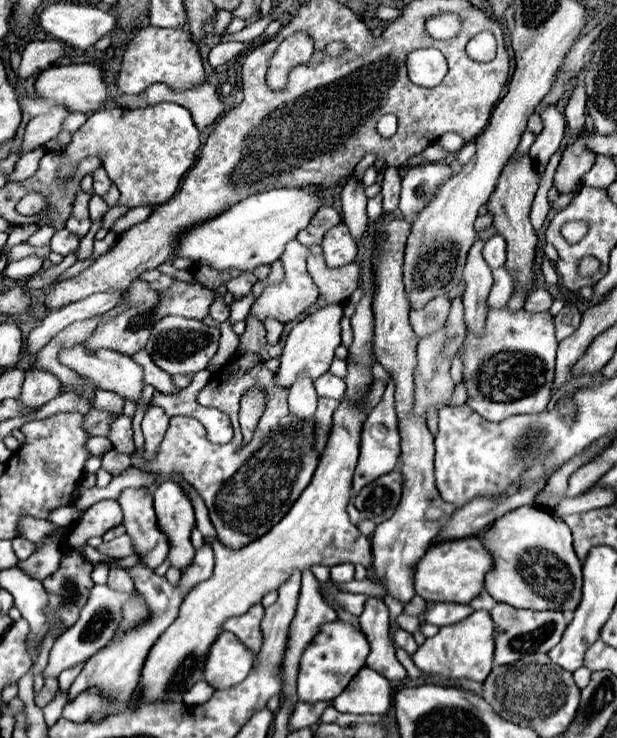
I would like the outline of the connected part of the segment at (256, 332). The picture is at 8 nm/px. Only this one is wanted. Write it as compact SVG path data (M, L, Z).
M248 315L245 322L245 332L239 336L239 346L235 350L235 356L239 356L239 352L253 352L257 354L261 360L269 360L269 358L279 358L281 356L281 350L283 350L283 344L293 329L293 327L302 320L302 316L298 316L295 320L285 324L284 330L277 344L267 344L265 340L264 325L258 319L252 315Z

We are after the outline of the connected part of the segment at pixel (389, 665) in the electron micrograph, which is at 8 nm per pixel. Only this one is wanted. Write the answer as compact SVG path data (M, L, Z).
M369 596L365 602L363 616L359 616L359 624L371 644L367 666L387 676L387 680L403 680L405 668L399 664L395 656L395 646L391 642L389 630L389 610L385 602L381 598Z

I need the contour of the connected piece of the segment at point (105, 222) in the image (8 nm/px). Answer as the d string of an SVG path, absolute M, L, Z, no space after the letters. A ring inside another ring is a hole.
M115 206L111 207L109 210L110 211L108 211L102 218L102 227L107 230L112 227L118 218L123 216L128 211L128 208L125 206Z

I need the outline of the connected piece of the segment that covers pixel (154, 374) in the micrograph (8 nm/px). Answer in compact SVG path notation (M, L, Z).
M137 352L137 354L135 354L135 362L141 364L143 370L145 370L145 376L143 376L143 378L145 378L145 384L151 384L155 390L159 390L159 392L163 392L163 394L177 392L175 384L171 384L171 376L167 376L167 372L163 372L161 368L157 368L157 366L149 360L147 352Z

